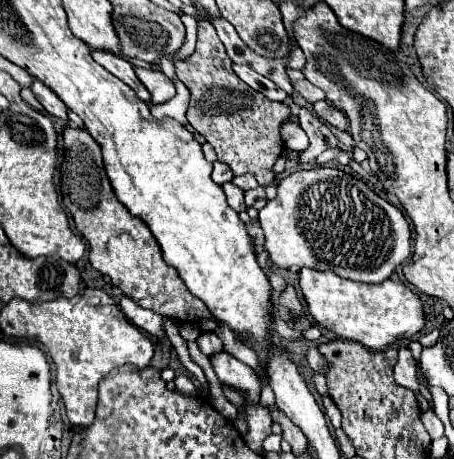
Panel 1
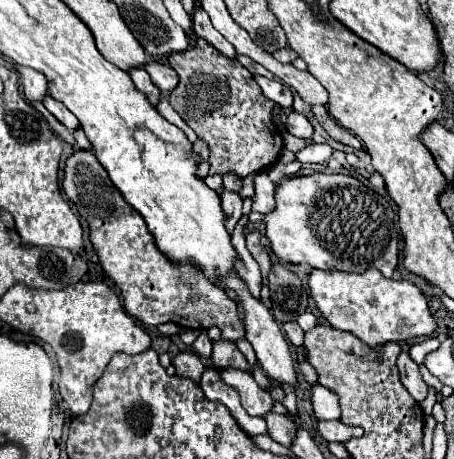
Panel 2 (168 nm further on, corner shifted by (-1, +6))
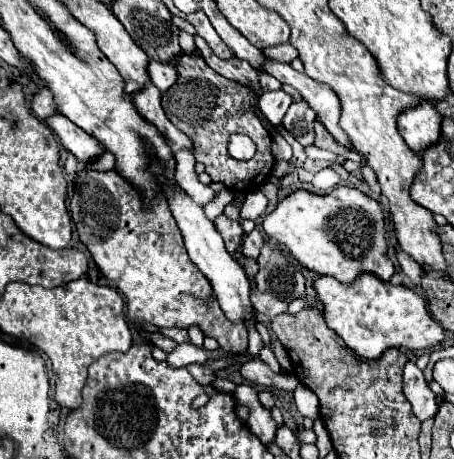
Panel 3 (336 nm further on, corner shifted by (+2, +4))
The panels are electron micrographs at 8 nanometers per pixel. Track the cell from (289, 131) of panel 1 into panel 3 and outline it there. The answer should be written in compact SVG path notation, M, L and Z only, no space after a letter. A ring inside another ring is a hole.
M300 101L290 105L282 125L302 147L306 147L314 143L314 127L312 127L314 119L316 119L314 109L306 101Z

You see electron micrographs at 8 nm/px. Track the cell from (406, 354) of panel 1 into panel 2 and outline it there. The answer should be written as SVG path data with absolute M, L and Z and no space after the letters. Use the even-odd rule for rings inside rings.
M401 353L399 359L397 359L397 367L399 367L399 373L401 373L401 381L405 385L405 389L411 393L411 397L421 403L425 397L427 397L427 383L423 381L421 377L421 371L419 371L419 365L409 357L409 353Z

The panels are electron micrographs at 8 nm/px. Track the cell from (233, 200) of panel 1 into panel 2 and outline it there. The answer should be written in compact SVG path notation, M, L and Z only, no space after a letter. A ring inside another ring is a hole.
M223 189L221 191L221 205L223 205L225 215L227 215L225 227L229 229L229 235L233 235L233 229L235 229L237 221L241 219L241 205L243 205L243 201L241 201L241 197L237 193Z

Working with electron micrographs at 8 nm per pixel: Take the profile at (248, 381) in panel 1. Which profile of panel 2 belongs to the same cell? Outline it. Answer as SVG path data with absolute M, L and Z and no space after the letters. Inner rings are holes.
M225 369L221 371L223 379L227 381L227 385L235 387L241 395L241 405L245 407L245 411L249 415L259 415L265 417L265 413L269 413L273 409L273 399L269 395L269 391L261 389L251 373L245 371L237 371L237 369Z

